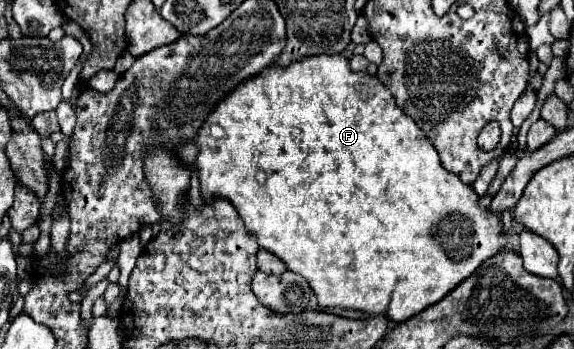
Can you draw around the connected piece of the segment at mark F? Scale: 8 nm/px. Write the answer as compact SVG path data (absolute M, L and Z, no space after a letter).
M313 55L313 57L301 57L301 59L293 61L293 63L287 65L287 67L271 65L269 69L265 69L265 73L257 73L257 77L255 77L253 81L245 81L245 85L237 85L237 89L233 89L233 93L229 93L229 97L225 97L225 101L219 101L219 103L217 103L217 109L213 109L213 113L209 113L209 117L205 119L205 125L201 125L201 129L199 129L197 137L193 139L193 143L197 145L197 151L199 151L197 157L195 157L195 169L199 171L201 201L203 201L203 203L213 203L215 199L227 199L227 201L231 201L231 205L237 209L239 217L245 221L245 227L247 227L251 233L255 233L259 245L261 245L263 249L271 251L273 255L277 255L277 257L287 265L289 271L299 273L299 275L311 285L311 289L315 291L317 301L319 301L321 307L347 307L347 309L359 309L359 311L365 311L365 313L371 313L371 315L377 315L377 313L385 313L385 311L387 311L391 321L401 323L401 321L417 315L417 313L423 311L425 307L441 301L451 289L455 289L465 277L469 277L469 273L473 273L485 259L489 259L491 255L495 255L497 251L501 251L501 249L505 247L505 237L503 237L503 233L501 233L501 219L499 219L497 215L489 213L489 209L481 209L481 207L477 205L477 199L479 199L479 197L477 197L477 193L473 191L473 187L461 183L461 179L459 179L457 175L453 175L453 173L449 173L447 169L441 167L439 155L437 155L435 147L433 147L431 141L425 137L425 133L415 125L415 121L413 121L411 117L407 117L407 115L397 107L397 103L393 101L393 95L389 93L389 89L387 89L375 75L369 75L369 73L365 73L365 71L353 73L353 71L349 69L349 63L347 63L347 59L345 59L343 55Z

